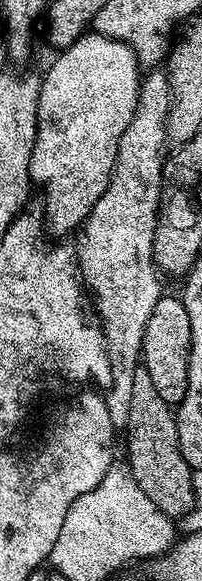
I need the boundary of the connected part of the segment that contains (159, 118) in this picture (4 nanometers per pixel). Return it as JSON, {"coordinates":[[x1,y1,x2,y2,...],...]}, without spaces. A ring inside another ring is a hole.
{"coordinates":[[162,69,147,70,138,89,136,113,132,121,128,121,124,137,120,137,108,189,104,189,100,201,92,205,92,213,88,213,77,236,78,273,92,300,93,310,94,307,98,310,96,319,102,329,102,338,106,340,111,377,104,398,115,429,125,428,128,421,132,377,142,358,144,329,152,309,156,309,156,301,160,301,164,294,158,280,160,272,154,263,154,234,158,209,162,206,162,169,168,148,166,122,169,108,169,74]]}

